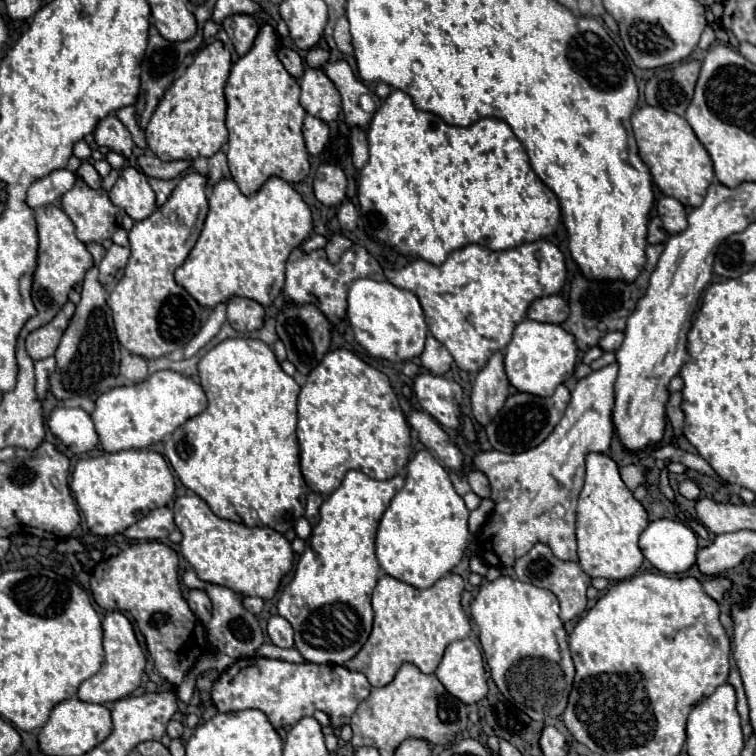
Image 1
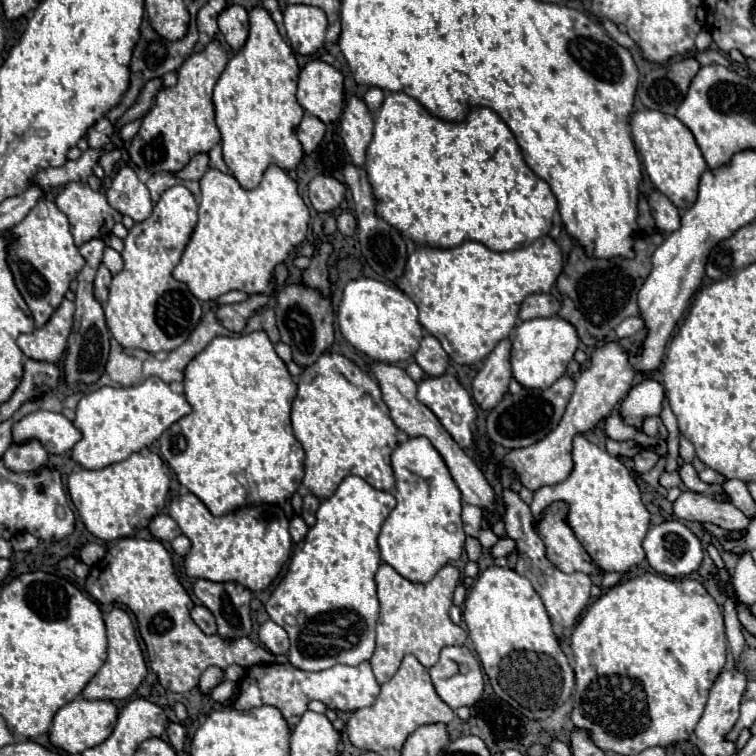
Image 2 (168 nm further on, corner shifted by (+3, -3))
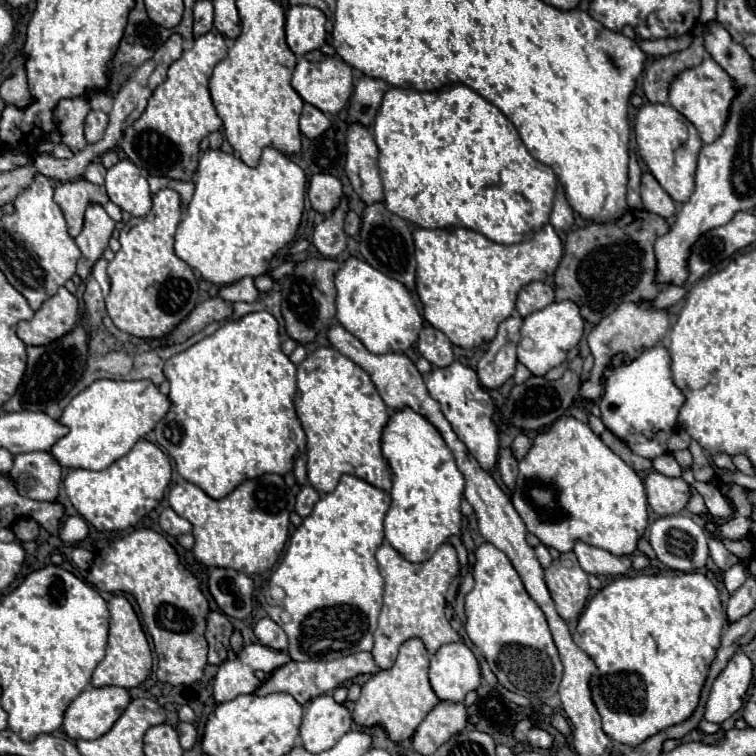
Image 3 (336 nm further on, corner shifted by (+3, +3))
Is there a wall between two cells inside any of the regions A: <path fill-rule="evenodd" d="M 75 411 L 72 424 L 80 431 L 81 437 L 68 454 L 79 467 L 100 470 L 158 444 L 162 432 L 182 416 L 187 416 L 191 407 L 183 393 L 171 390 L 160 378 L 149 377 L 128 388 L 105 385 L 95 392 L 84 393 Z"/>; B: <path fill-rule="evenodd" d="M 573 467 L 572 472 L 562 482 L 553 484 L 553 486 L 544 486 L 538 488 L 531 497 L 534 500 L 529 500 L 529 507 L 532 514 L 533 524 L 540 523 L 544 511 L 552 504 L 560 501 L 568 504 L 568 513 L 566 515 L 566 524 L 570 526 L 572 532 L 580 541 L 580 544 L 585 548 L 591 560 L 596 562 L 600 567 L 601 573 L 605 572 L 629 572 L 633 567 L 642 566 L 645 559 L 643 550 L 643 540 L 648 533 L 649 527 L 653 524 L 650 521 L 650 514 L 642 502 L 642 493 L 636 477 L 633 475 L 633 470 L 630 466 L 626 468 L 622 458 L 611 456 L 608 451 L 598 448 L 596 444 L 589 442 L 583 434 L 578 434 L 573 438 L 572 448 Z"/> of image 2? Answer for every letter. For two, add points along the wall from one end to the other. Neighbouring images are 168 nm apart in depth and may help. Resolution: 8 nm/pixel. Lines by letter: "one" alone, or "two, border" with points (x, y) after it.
A: one
B: one

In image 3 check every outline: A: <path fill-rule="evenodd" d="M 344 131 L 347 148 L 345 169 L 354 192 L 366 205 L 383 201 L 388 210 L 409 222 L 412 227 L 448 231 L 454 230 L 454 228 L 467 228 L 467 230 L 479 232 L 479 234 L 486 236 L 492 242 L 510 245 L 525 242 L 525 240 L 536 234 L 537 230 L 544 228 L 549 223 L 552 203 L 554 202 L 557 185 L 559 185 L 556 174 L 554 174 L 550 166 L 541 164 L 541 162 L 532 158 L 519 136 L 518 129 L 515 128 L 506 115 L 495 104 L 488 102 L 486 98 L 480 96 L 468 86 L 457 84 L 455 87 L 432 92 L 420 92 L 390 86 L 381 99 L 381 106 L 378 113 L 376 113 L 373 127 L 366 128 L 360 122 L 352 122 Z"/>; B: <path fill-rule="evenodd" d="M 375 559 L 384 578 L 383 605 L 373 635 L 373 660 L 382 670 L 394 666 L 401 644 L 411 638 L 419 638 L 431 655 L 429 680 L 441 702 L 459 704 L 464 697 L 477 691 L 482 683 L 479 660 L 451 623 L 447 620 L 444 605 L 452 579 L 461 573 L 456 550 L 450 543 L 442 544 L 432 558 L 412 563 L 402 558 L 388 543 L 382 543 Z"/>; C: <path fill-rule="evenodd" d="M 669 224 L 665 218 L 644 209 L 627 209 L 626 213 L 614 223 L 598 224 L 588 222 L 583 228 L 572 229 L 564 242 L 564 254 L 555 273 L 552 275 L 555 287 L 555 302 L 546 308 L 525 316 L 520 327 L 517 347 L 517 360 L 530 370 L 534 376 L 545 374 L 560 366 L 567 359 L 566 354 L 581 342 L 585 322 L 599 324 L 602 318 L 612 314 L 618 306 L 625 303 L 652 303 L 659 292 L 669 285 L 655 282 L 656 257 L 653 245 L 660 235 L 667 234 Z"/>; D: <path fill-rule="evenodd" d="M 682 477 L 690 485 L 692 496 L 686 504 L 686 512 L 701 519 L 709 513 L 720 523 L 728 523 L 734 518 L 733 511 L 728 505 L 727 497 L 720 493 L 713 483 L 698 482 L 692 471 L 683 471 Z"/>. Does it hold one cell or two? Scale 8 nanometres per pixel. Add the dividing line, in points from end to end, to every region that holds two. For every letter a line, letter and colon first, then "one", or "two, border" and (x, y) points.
A: two, border (371, 128), (372, 137), (378, 150), (377, 168), (380, 175), (383, 200)
B: two, border (461, 640), (444, 643), (431, 655)
C: two, border (555, 301), (572, 301), (585, 321)
D: two, border (690, 486), (702, 498), (708, 512)

